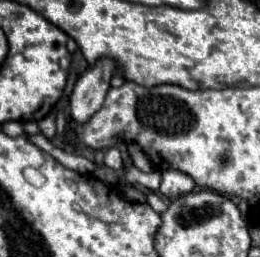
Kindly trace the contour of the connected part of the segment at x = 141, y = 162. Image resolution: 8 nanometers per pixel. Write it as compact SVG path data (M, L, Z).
M131 143L127 149L129 149L129 153L131 153L131 157L133 157L133 165L135 165L137 169L141 169L141 171L151 171L151 169L153 169L151 163L147 161L147 157L143 155L143 151L139 149L139 145Z

